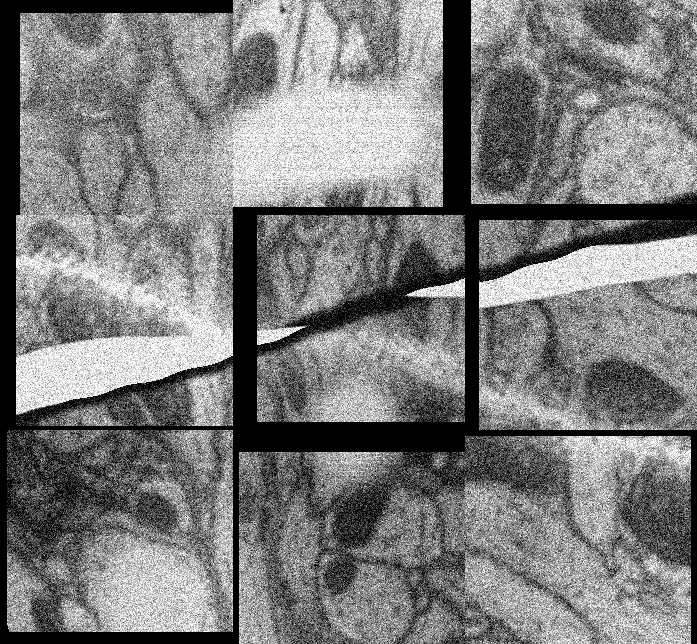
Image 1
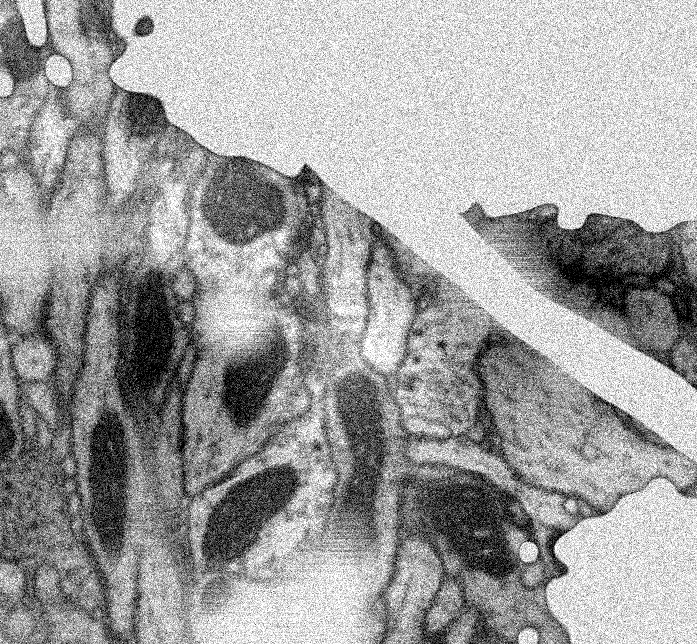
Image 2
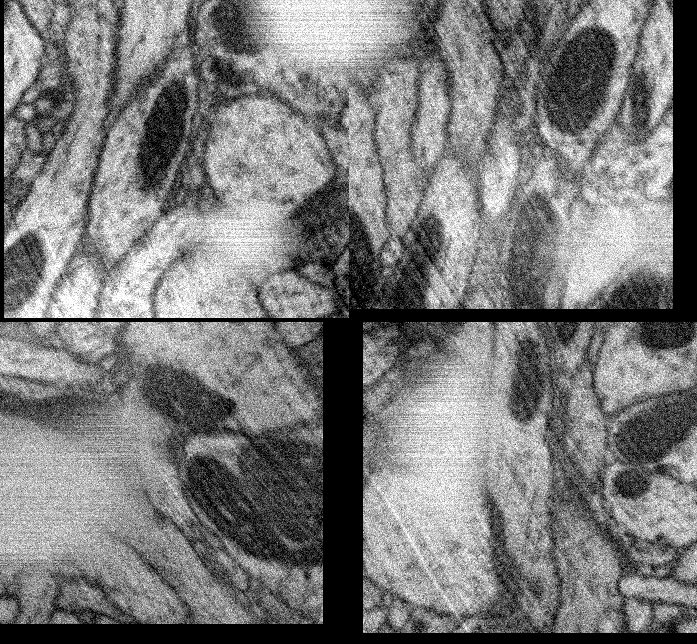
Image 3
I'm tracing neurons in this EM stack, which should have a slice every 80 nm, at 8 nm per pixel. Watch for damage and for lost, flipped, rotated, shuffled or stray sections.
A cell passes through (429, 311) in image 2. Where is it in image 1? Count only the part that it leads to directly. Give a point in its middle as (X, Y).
(522, 329)

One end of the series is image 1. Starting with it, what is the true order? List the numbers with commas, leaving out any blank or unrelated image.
1, 3, 2

